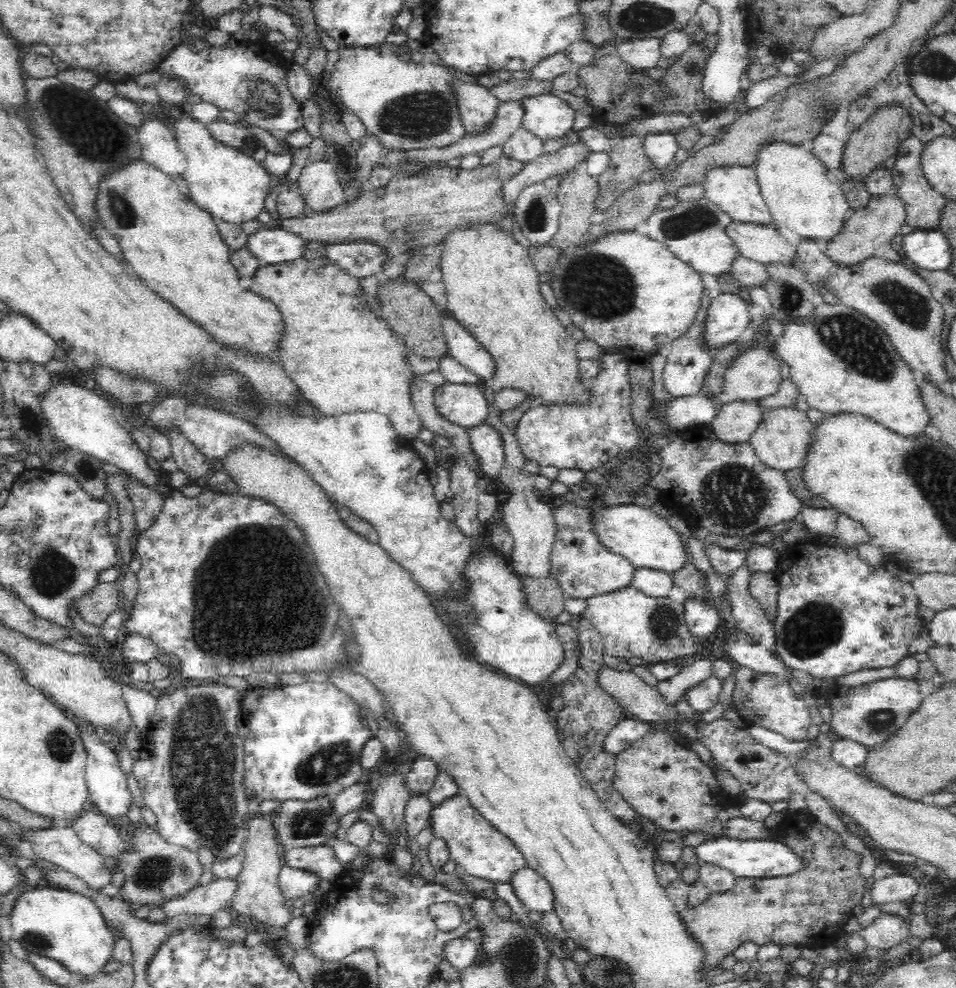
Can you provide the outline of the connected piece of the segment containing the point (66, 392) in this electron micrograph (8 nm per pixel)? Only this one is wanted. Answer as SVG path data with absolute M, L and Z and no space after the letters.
M54 379L52 386L40 394L38 407L54 440L63 443L72 451L87 454L102 463L113 464L120 470L125 470L144 486L158 487L160 474L152 470L153 462L118 423L116 409L104 395L98 396L88 388Z

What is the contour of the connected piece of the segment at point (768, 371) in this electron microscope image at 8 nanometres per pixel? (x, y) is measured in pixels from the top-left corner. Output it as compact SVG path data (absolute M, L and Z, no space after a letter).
M752 344L744 348L744 354L732 360L730 368L726 370L721 392L715 397L724 406L737 401L762 401L775 396L780 391L782 382L781 363L770 346L753 346Z

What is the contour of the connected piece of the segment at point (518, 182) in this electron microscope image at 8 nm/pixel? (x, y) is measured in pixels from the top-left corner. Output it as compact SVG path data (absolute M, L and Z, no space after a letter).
M584 142L563 146L560 150L550 154L544 153L526 163L526 166L516 176L508 180L508 183L504 184L502 195L508 201L508 205L512 205L520 192L528 189L528 186L546 183L548 180L557 178L556 176L562 176L562 174L576 169L578 164L585 165L590 154L592 154L592 150Z

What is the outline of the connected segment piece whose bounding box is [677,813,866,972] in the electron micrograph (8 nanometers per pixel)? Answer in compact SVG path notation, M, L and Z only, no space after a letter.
M789 813L774 828L778 835L784 837L784 844L800 854L811 866L799 874L777 878L737 878L735 886L721 894L711 894L702 904L695 907L679 909L677 914L685 924L690 940L693 940L703 952L703 959L698 971L705 972L715 967L726 956L746 941L756 941L758 946L774 943L780 948L786 945L806 946L816 949L830 946L840 938L840 932L851 916L851 910L865 894L865 879L859 872L863 856L847 850L842 837L832 829L816 822L812 815Z

